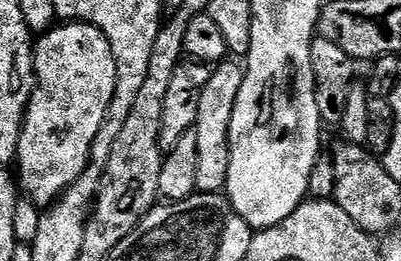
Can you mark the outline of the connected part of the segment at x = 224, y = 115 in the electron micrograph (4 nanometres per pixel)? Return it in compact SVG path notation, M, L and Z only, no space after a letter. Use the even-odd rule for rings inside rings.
M225 60L215 67L202 88L202 100L198 100L198 120L194 127L198 136L198 180L197 191L214 194L224 190L230 160L230 116L234 116L234 104L238 92L242 92L244 66L236 60Z

